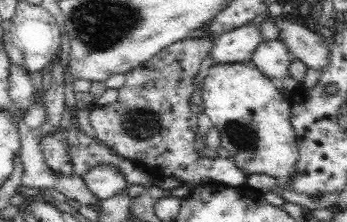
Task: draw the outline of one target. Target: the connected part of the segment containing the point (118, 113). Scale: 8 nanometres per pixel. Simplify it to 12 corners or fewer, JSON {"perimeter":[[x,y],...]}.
{"perimeter":[[209,32],[125,74],[89,107],[97,140],[156,177],[234,187],[232,158],[203,154],[190,111]]}

